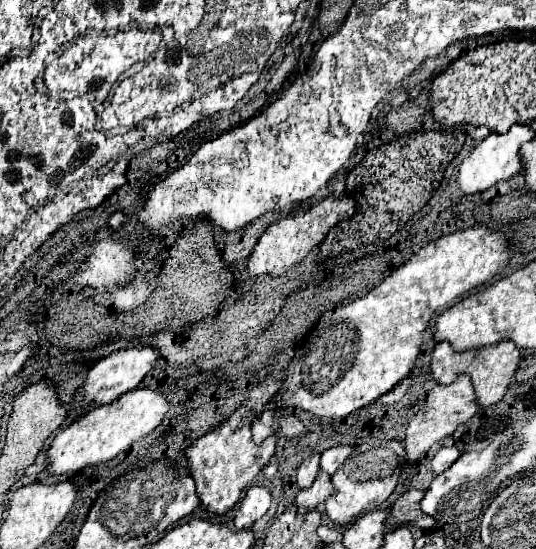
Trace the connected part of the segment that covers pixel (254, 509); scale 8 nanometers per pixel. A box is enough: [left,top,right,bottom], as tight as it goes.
[234,487,272,529]

